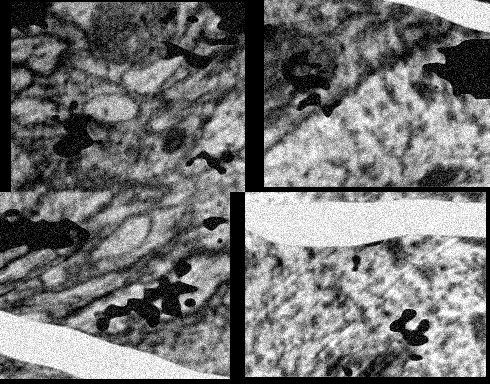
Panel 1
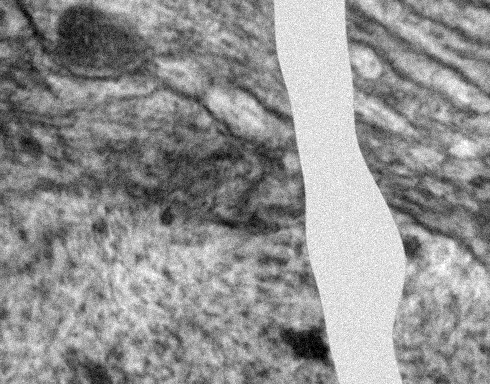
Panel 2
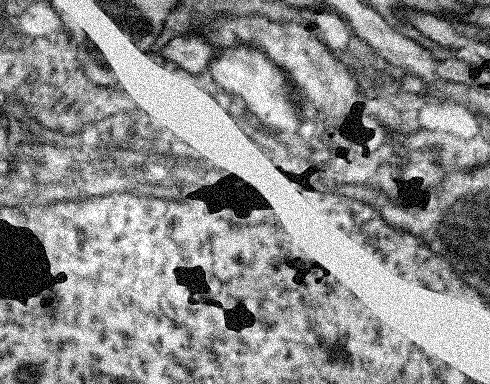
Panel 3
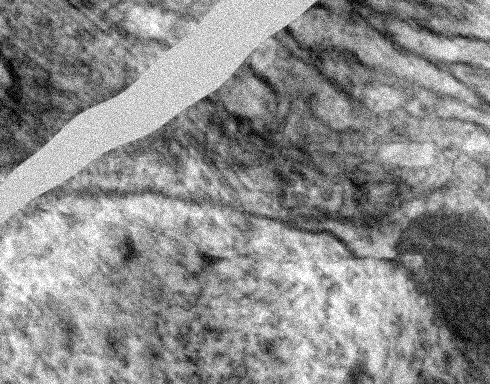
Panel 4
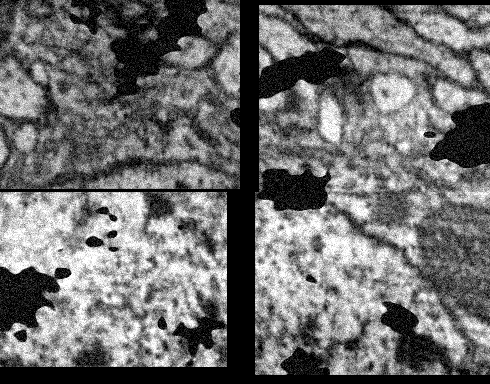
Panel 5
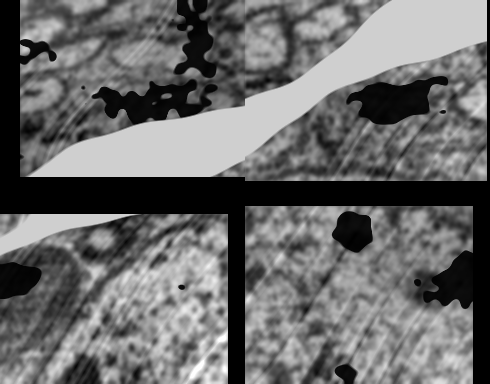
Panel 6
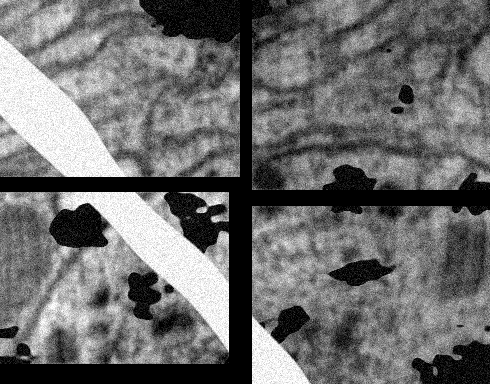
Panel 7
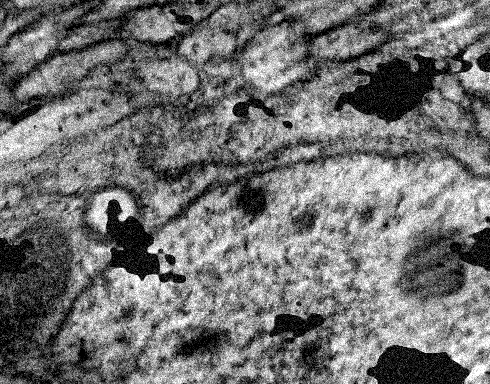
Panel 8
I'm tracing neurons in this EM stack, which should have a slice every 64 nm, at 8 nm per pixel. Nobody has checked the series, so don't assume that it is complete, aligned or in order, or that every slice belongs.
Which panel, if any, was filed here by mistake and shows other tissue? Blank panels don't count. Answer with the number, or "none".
none

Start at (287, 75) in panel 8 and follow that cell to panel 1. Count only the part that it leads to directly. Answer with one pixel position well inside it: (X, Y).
(194, 279)

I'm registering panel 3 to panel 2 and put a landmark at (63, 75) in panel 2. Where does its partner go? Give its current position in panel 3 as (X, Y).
(79, 81)

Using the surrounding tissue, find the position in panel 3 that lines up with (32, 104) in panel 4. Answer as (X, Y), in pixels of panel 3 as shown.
(27, 158)

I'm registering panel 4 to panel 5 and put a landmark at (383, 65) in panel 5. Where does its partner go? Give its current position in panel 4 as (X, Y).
(365, 75)

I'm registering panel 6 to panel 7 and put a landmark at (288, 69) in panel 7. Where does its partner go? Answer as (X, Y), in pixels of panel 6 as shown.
(265, 50)

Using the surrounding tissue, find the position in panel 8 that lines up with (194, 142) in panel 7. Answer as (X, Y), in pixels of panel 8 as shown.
(189, 176)

